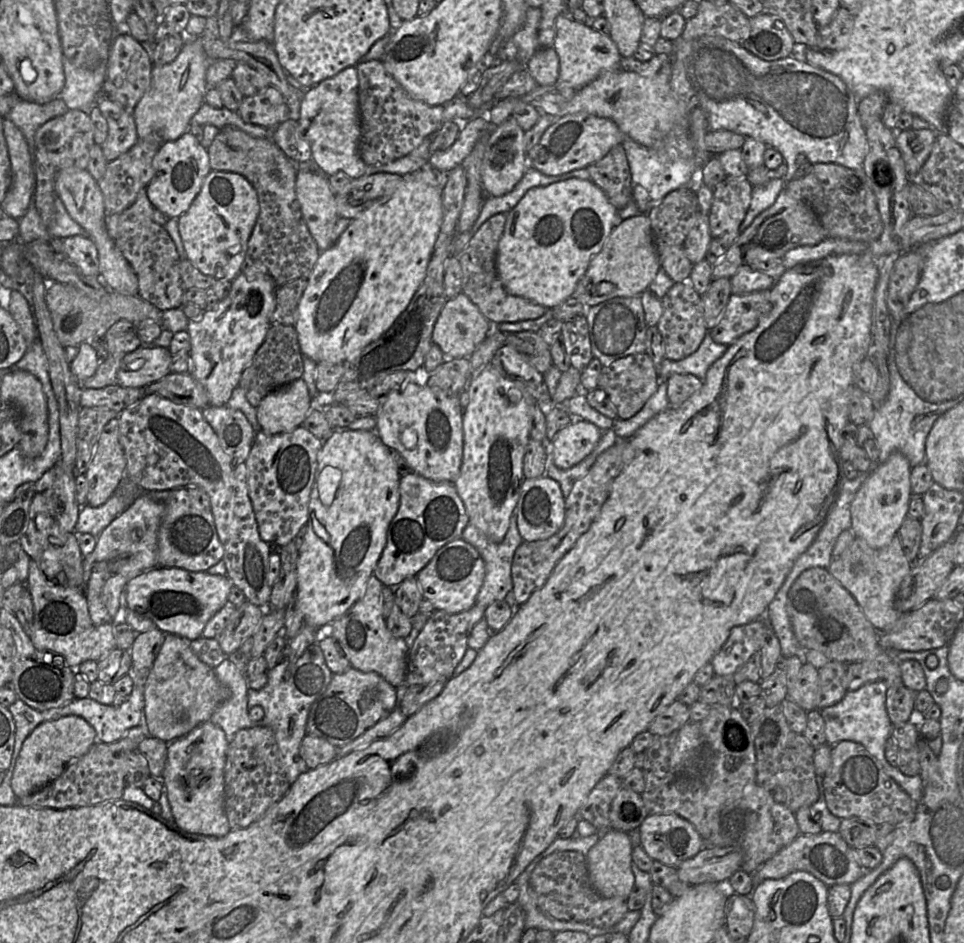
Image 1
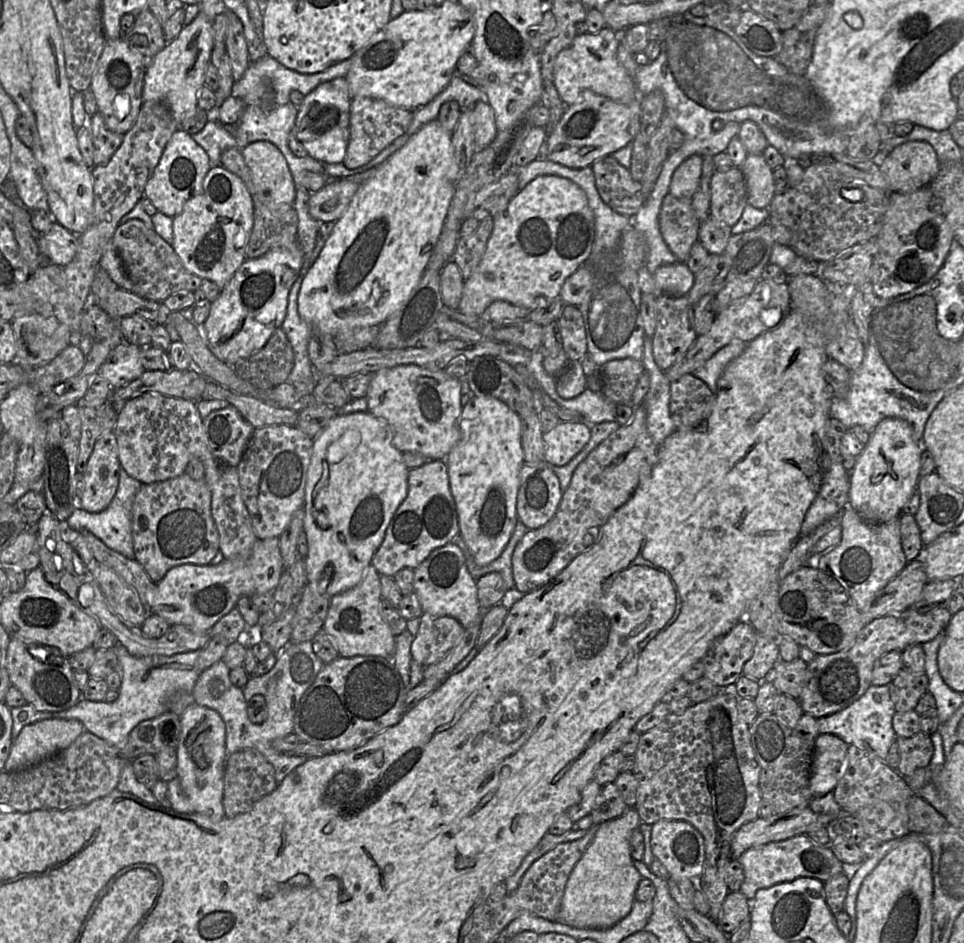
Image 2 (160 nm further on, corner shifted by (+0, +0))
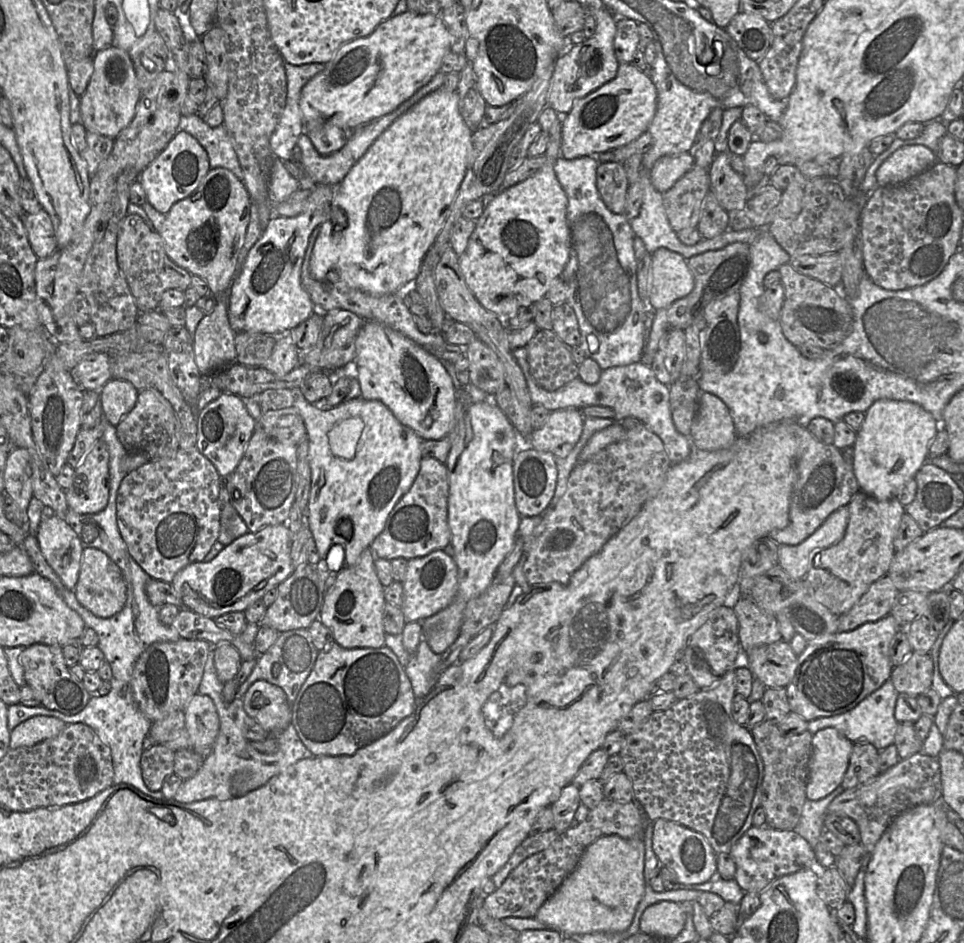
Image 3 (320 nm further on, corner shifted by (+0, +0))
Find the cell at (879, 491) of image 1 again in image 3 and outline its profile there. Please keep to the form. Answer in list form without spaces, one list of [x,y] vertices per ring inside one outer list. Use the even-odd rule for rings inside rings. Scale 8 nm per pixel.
[[[889,399],[877,400],[866,411],[854,444],[852,466],[859,489],[880,501],[895,498],[904,484],[915,477],[918,470],[928,460],[930,443],[938,433],[939,428],[940,422],[917,403]]]

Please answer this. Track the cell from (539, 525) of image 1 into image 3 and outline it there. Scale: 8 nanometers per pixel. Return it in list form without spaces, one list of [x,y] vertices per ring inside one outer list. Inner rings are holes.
[[[534,448],[518,450],[513,461],[513,483],[520,515],[541,515],[550,505],[556,489],[555,457]]]

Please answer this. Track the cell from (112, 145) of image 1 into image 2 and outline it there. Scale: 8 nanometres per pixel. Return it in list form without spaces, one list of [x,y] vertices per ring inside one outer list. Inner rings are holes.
[[[99,112],[88,117],[87,125],[91,131],[94,145],[94,165],[105,164],[122,144],[124,134],[110,131]]]

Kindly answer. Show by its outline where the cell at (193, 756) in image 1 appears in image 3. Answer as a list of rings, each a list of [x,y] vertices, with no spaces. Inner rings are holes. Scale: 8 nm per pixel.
[[[196,693],[185,707],[184,717],[192,750],[205,759],[213,749],[220,728],[213,700],[207,695]]]

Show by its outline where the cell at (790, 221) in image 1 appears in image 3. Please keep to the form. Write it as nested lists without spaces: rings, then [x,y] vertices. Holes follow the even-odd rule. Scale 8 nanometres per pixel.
[[[734,242],[722,249],[707,251],[687,259],[688,267],[694,278],[693,290],[683,298],[673,302],[670,306],[653,311],[652,327],[644,345],[641,362],[651,367],[660,340],[672,329],[685,330],[692,320],[703,313],[704,308],[711,301],[726,297],[739,291],[745,280],[750,264],[750,244]]]

